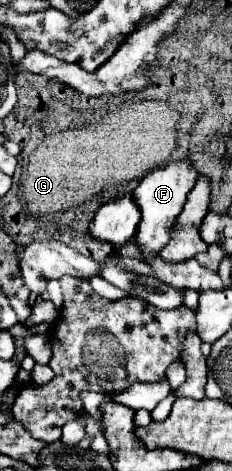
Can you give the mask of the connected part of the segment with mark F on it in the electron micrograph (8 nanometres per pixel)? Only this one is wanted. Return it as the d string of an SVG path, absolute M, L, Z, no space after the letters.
M170 163L162 169L156 169L154 173L148 173L136 187L134 203L138 205L142 219L138 223L134 243L138 245L142 259L146 263L150 263L162 251L162 247L170 241L170 233L176 223L176 217L180 215L186 203L186 195L194 187L194 183L196 183L196 175L194 171L190 171L190 167L186 167L186 163Z

